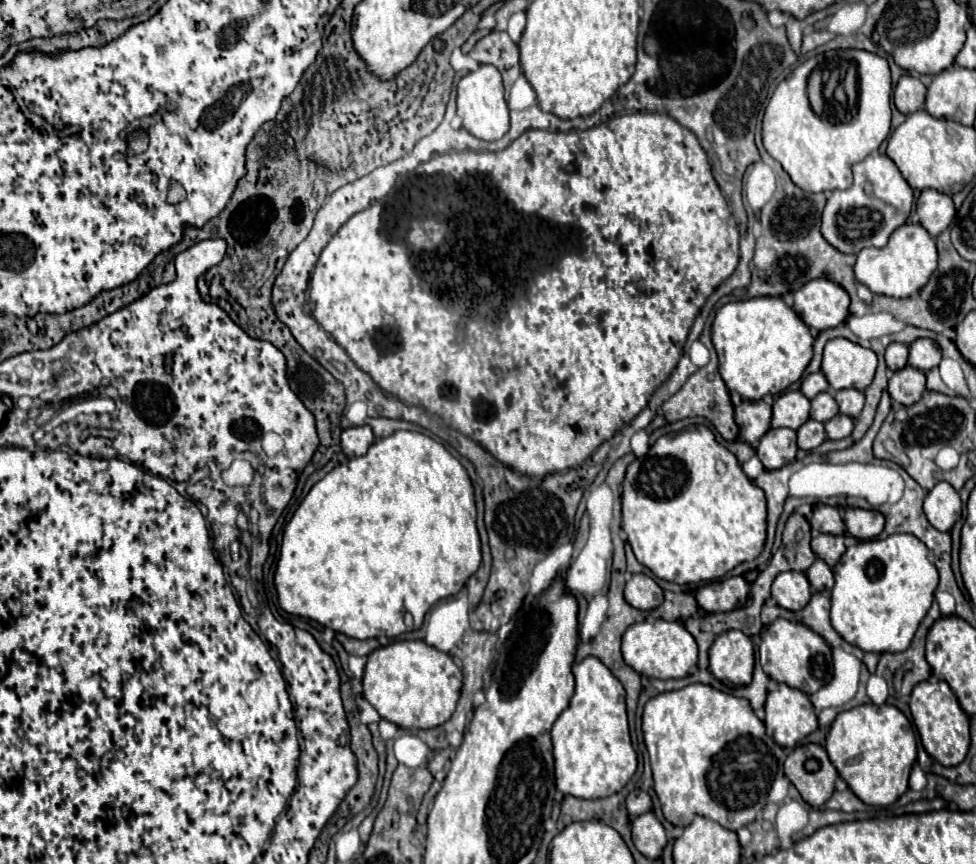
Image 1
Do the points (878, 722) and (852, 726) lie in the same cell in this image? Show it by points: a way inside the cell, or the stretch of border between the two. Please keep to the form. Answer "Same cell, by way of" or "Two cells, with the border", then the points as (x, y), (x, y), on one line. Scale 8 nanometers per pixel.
Same cell, by way of (875, 734)

